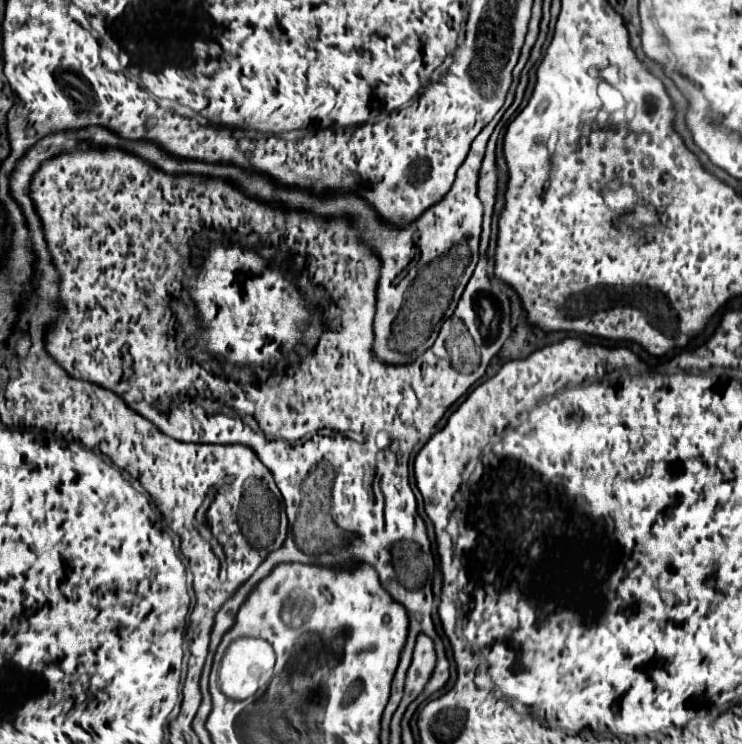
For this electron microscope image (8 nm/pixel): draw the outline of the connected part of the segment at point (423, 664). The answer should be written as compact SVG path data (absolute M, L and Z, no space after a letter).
M419 635L415 641L415 649L413 649L413 661L407 669L407 677L405 677L405 695L403 695L403 703L411 703L421 689L425 687L425 683L429 681L429 675L433 671L433 663L435 663L435 649L433 649L433 641L427 635Z

